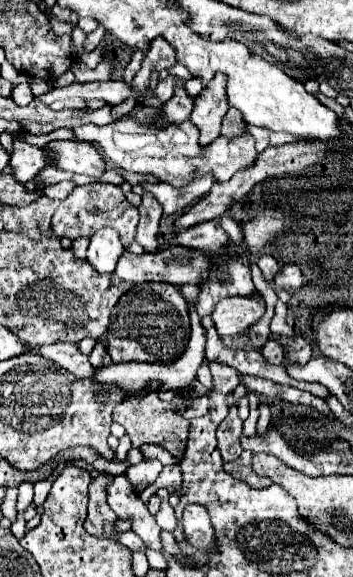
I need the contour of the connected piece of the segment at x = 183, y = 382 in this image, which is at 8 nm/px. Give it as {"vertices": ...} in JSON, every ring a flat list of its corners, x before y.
{"vertices":[[189,305,189,317,191,317,191,337,189,337,189,345,185,349,185,353,181,355,181,359,173,361,173,363,137,363,137,361,129,361,129,363,113,363,109,367,99,367,95,369,95,373,91,375,91,379,95,383,101,385,117,385,121,387,125,393,135,395,135,397,145,397,149,395,149,385,157,383,159,389,157,391,175,391,175,389,183,389,189,387,191,381,197,375,197,369,203,365,205,361,205,327,201,325,201,317,195,311,195,305]]}

